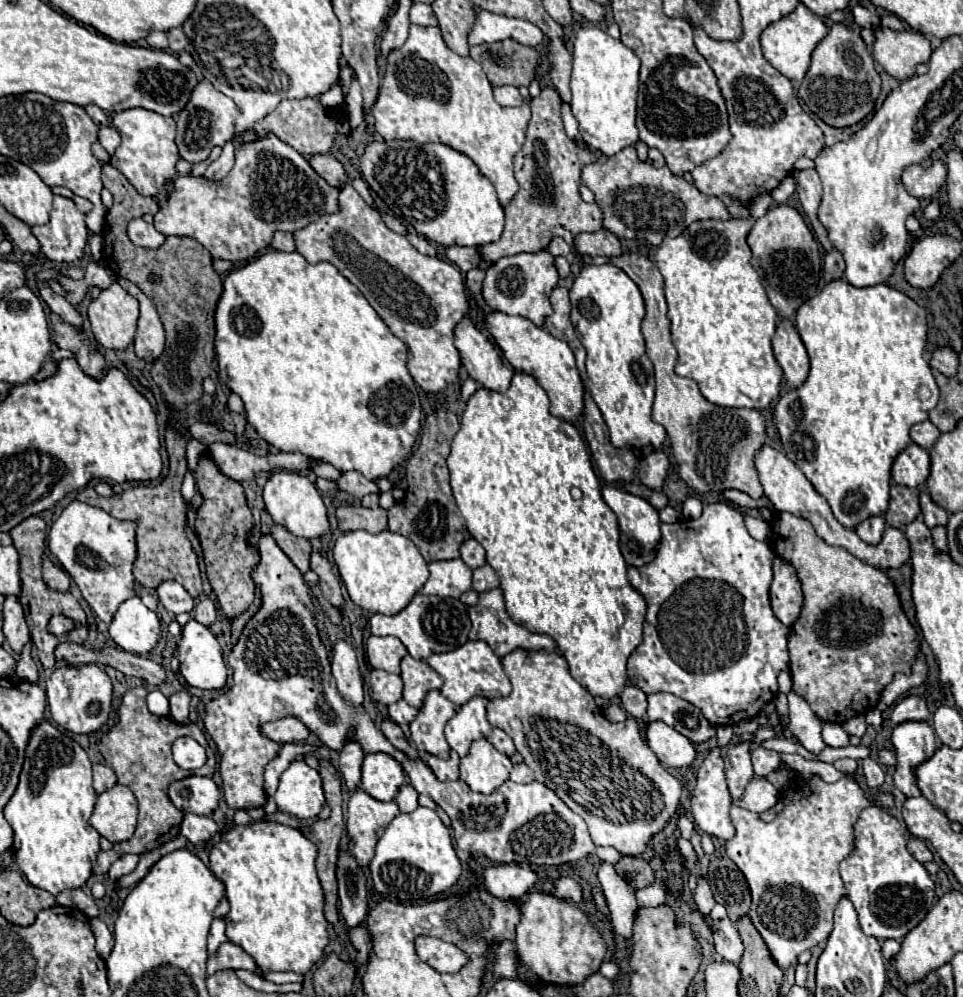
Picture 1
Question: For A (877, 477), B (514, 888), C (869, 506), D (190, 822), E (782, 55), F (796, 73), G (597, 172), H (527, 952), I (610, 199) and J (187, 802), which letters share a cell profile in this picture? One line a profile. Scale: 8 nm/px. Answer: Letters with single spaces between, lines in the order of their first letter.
A C
B
D
E F
G I
H
J

